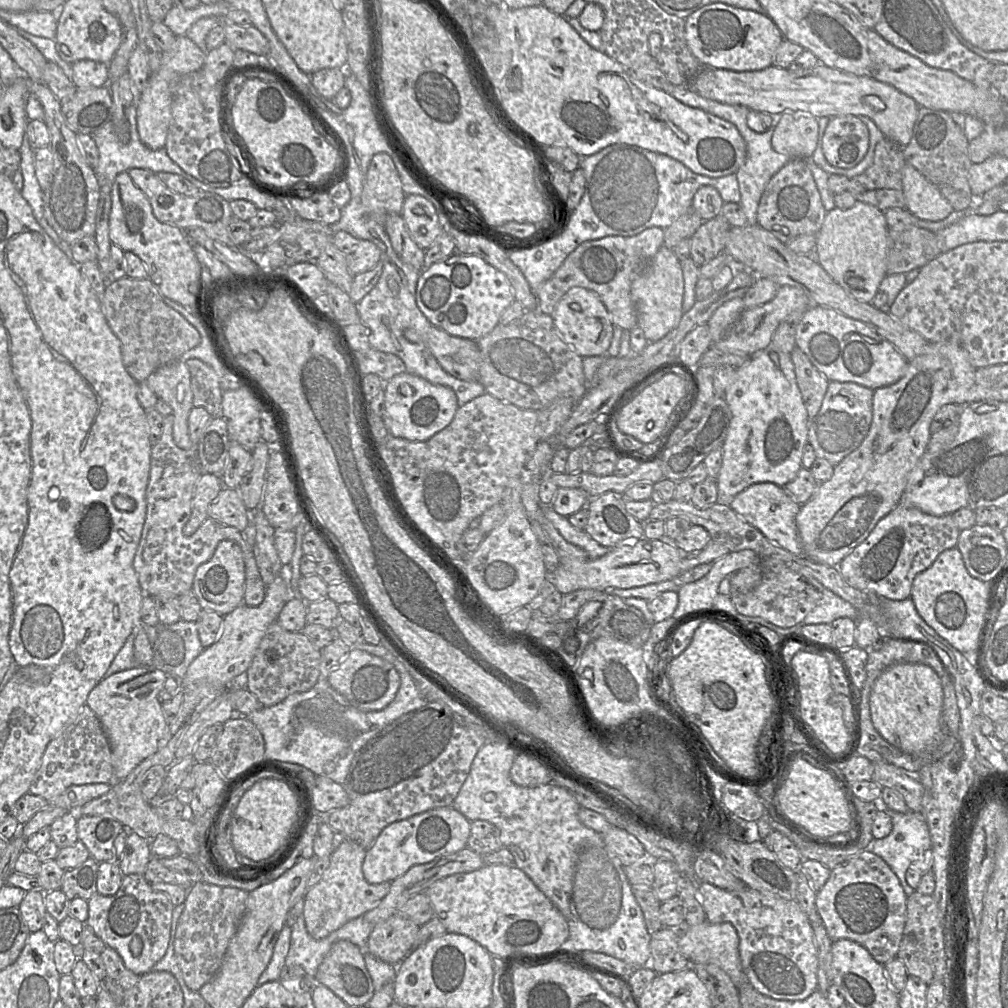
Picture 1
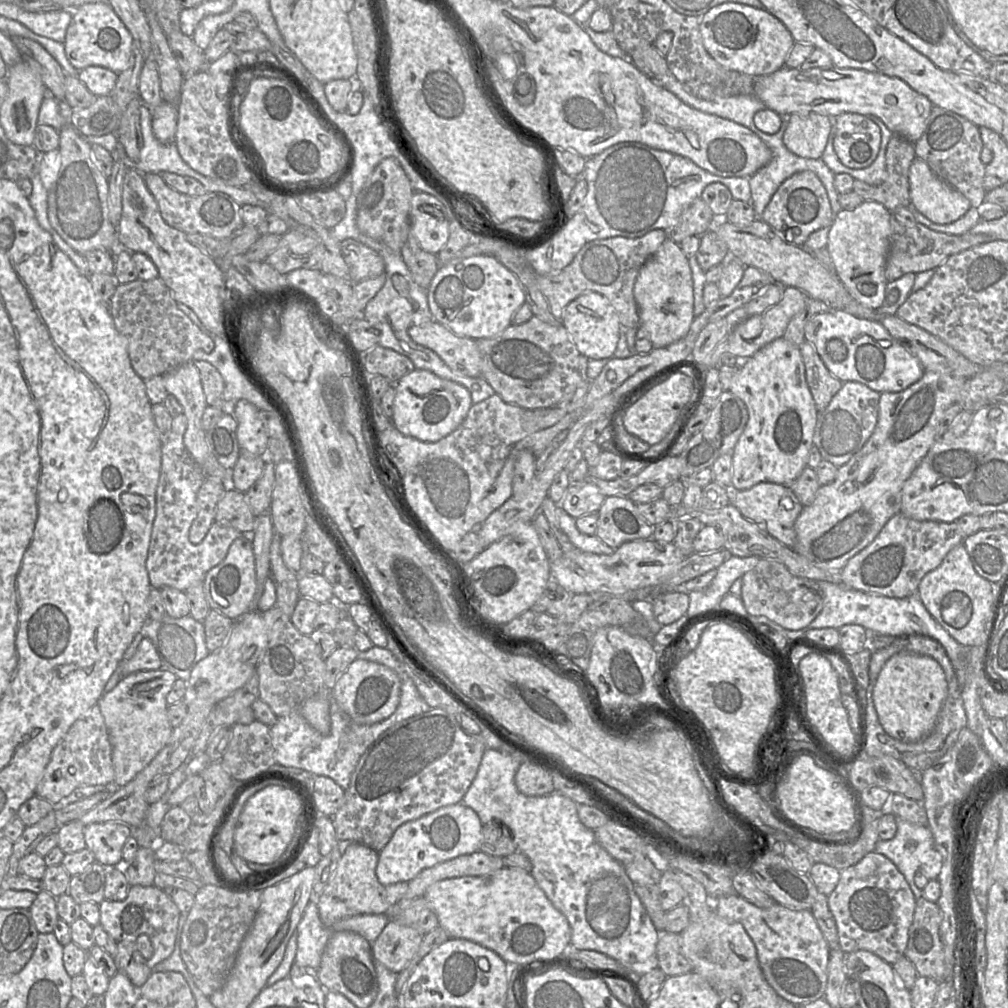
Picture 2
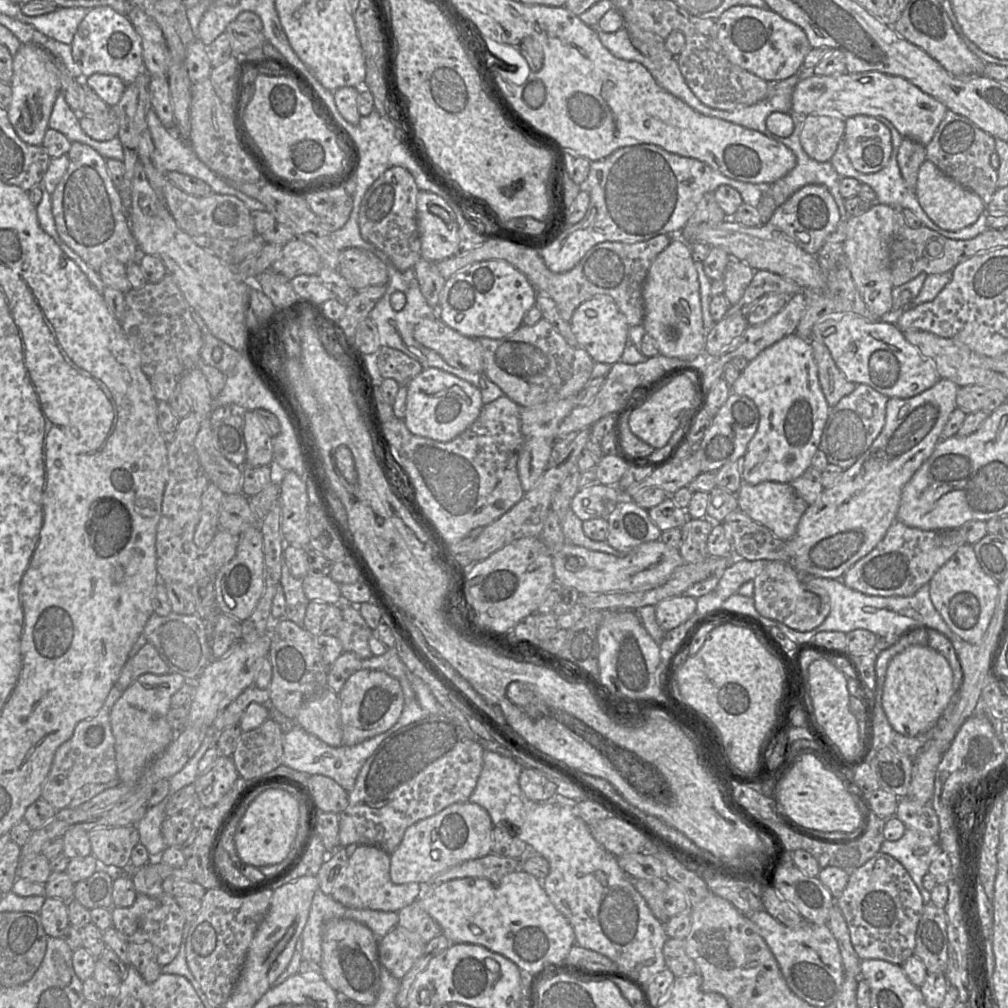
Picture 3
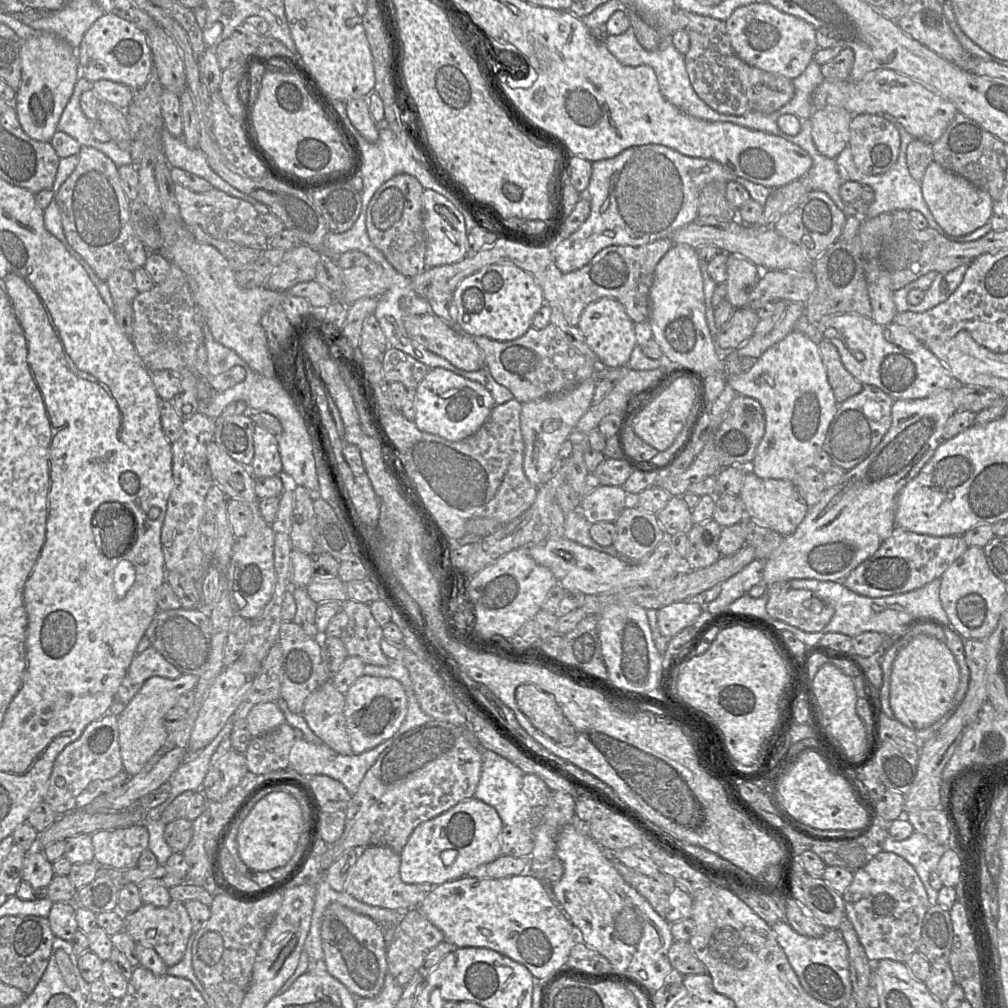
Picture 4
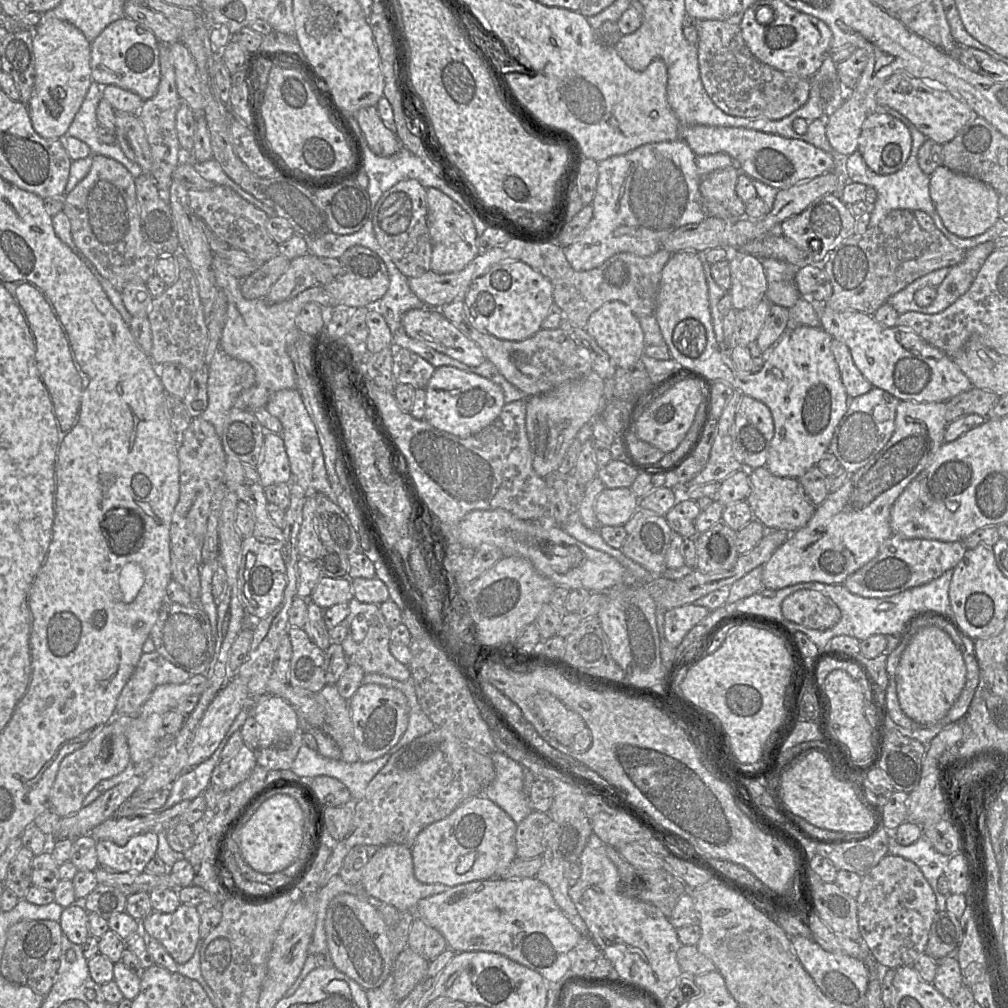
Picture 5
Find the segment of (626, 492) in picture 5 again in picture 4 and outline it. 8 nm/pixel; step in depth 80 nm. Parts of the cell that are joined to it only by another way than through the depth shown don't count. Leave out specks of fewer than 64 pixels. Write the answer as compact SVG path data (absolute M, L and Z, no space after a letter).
M599 485L581 499L579 510L590 524L614 522L626 508L626 495L621 486Z

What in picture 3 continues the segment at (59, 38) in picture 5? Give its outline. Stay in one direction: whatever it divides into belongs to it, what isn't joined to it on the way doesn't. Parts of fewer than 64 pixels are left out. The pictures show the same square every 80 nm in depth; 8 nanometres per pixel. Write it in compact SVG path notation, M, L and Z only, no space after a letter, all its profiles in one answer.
M22 44L13 58L11 102L7 109L8 119L18 137L27 144L41 145L54 103L60 94L60 80L48 50L36 44Z

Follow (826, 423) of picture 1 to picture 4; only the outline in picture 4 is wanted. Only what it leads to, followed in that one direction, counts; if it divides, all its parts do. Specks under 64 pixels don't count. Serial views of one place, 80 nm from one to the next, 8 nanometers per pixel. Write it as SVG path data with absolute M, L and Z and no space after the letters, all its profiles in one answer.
M864 385L860 393L838 405L822 445L833 465L848 471L873 452L891 426L893 403L894 399L878 387Z

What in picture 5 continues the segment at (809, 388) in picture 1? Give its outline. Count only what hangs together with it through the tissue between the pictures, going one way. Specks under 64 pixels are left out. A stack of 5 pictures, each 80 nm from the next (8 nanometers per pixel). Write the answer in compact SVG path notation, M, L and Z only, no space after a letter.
M833 339L830 347L848 396L852 399L869 392L873 388L873 385L863 376L855 365L847 345Z

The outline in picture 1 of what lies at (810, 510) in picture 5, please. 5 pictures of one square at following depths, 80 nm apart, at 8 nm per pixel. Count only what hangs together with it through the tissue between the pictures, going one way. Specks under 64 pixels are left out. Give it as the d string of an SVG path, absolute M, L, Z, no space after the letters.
M770 482L752 484L738 493L729 506L771 542L777 543L796 556L803 556L802 543L795 523L801 505L796 503L782 487Z

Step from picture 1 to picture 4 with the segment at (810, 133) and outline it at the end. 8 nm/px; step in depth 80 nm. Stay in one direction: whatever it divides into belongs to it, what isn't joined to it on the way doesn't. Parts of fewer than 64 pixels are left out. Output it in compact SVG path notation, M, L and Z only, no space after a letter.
M838 107L817 109L810 117L811 136L819 153L835 159L848 146L853 115Z

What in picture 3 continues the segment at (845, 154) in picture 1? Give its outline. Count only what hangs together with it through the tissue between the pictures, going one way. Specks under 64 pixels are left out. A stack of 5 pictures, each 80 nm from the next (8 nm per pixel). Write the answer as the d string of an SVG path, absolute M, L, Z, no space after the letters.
M866 115L845 118L843 142L849 160L860 172L876 173L889 163L891 132L877 118Z

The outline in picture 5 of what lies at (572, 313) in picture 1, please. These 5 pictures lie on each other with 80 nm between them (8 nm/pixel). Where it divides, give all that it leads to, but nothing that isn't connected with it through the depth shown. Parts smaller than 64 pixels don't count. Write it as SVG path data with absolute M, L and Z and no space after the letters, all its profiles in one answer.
M620 301L604 303L591 314L584 329L617 367L632 367L644 353L646 345L639 319Z

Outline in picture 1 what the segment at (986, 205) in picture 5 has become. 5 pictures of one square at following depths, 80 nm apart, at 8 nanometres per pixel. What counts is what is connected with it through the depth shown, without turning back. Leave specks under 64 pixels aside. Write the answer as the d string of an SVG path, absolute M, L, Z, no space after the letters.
M910 164L903 169L902 183L905 209L917 218L936 222L954 211L937 186Z

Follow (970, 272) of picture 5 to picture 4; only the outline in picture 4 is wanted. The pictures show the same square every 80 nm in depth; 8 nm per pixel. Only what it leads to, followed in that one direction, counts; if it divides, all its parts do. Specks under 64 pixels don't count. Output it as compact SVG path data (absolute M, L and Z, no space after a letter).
M963 264L946 273L939 273L929 289L926 291L922 302L915 305L917 312L927 311L944 302L959 287L967 271L968 264Z

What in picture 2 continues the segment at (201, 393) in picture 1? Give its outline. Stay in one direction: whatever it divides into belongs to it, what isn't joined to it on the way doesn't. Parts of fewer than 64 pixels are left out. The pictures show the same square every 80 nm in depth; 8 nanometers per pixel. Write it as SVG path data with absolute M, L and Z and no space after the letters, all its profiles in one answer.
M193 361L198 369L205 399L208 406L220 408L226 414L231 414L235 402L224 400L224 380L218 370L207 361Z

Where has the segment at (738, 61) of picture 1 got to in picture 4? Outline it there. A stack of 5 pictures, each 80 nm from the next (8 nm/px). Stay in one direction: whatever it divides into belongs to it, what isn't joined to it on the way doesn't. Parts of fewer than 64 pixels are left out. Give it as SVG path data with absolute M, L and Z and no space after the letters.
M767 2L738 7L725 24L732 49L738 58L751 66L789 79L803 73L819 48L815 30L809 23L781 12Z

